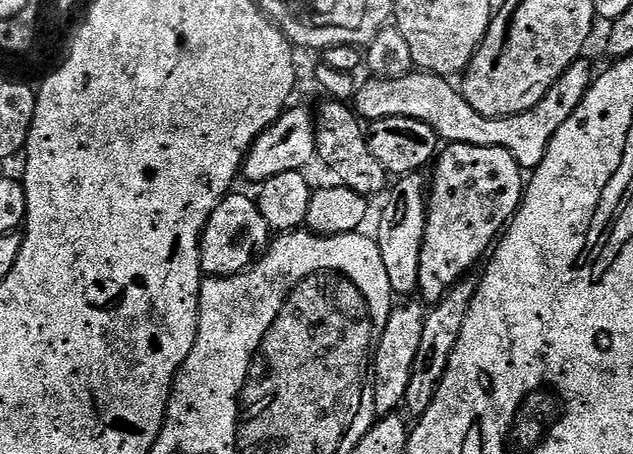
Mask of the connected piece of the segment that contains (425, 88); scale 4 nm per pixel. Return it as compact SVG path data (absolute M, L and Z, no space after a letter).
M587 59L576 60L552 84L550 91L534 106L525 112L513 116L490 118L478 114L474 106L464 96L459 87L456 88L451 79L434 76L423 70L413 70L397 80L381 80L368 78L359 85L354 101L357 116L368 122L382 118L414 118L418 122L426 122L438 135L441 141L448 144L469 144L470 146L494 146L504 148L513 156L524 170L535 170L546 158L546 150L550 146L550 138L558 134L558 126L578 110L582 98L592 87L594 71L586 62Z

